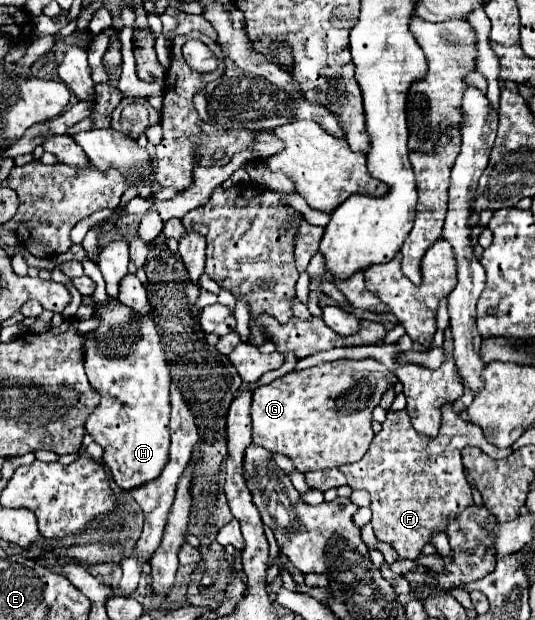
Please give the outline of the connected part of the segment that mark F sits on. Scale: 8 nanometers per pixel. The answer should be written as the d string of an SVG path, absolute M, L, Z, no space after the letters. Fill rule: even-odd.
M452 403L442 407L442 425L436 437L418 433L412 427L408 409L388 411L382 431L374 435L370 449L360 461L328 471L308 471L304 477L312 489L320 491L340 485L366 489L372 497L372 527L378 541L394 545L402 559L416 559L422 553L422 547L430 543L432 535L440 531L444 533L448 521L472 505L472 487L466 481L460 459L460 451L466 445L476 445L482 451L490 451L494 459L512 455L512 449L498 449L490 445L480 427L466 423L454 413Z

